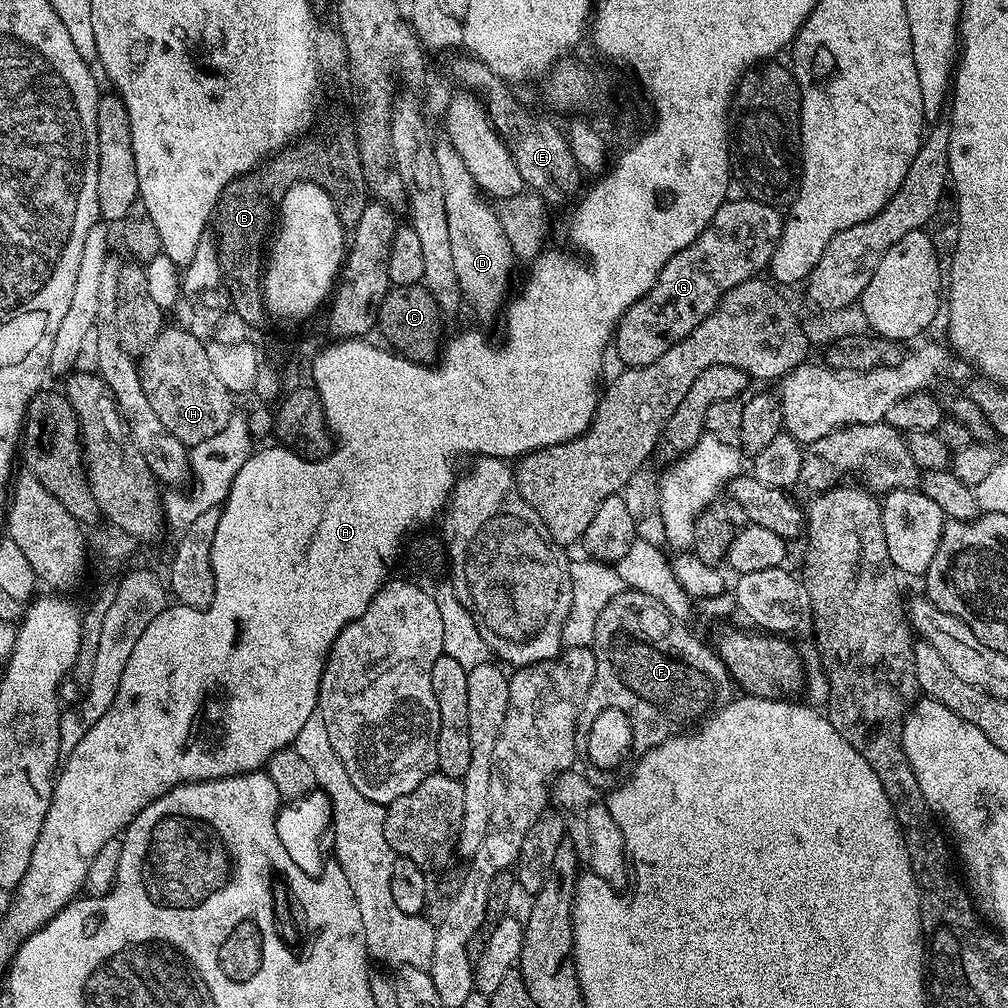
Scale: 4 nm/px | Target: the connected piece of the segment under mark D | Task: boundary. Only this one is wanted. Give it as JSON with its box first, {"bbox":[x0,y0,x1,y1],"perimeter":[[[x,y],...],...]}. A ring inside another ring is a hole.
{"bbox":[434,138,514,320],"perimeter":[[[447,138],[437,139],[434,151],[438,158],[438,171],[442,173],[442,186],[446,186],[446,223],[450,229],[450,246],[460,295],[482,319],[488,320],[496,311],[499,313],[509,299],[508,283],[512,280],[514,253],[499,211],[488,205],[489,197],[476,184],[462,160],[462,154],[454,150]]]}

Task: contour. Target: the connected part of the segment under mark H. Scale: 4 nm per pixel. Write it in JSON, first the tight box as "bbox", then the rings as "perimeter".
{"bbox":[138,326,234,446],"perimeter":[[[168,326],[160,331],[158,338],[154,338],[154,342],[144,351],[144,355],[139,357],[138,367],[142,390],[146,390],[146,399],[150,401],[150,407],[154,409],[154,414],[158,414],[162,426],[166,426],[166,430],[170,430],[170,434],[174,434],[178,442],[186,446],[203,442],[206,438],[218,434],[226,426],[226,422],[230,421],[234,411],[233,393],[229,392],[226,386],[222,386],[221,380],[214,375],[205,341],[195,337],[187,327]]]}

